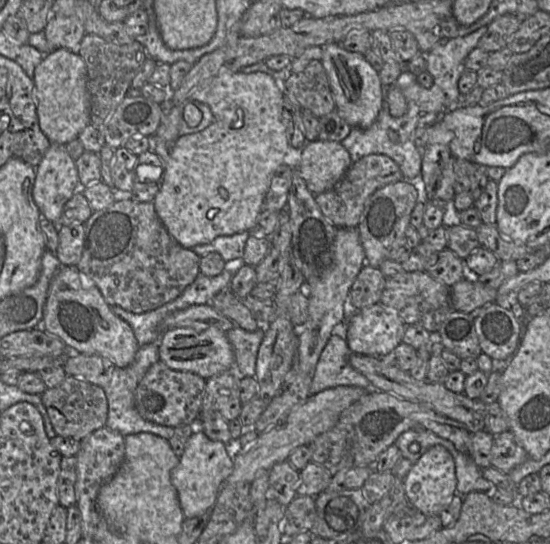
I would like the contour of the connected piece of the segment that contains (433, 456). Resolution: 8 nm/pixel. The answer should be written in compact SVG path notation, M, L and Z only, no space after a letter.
M434 445L412 465L404 478L405 497L420 512L439 515L457 494L455 462L451 453L442 445Z

